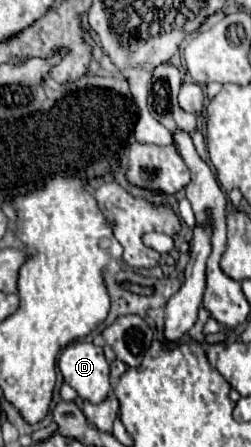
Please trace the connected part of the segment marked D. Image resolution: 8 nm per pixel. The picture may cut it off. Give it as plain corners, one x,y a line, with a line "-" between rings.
86,341
70,343
60,359
58,367
64,375
64,381
78,391
80,399
100,403
110,391
108,383
108,361
102,347

